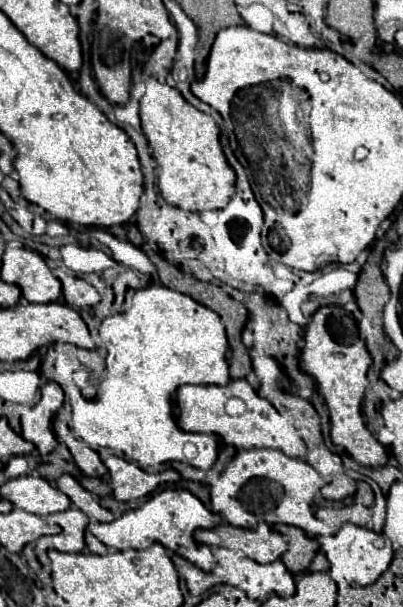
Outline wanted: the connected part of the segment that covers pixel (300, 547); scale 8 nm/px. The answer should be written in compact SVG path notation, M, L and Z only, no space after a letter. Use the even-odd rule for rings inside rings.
M278 525L278 531L282 533L284 541L286 541L286 553L282 555L282 563L292 571L292 573L300 573L308 567L308 563L312 561L312 557L316 555L316 551L320 549L318 541L310 541L302 535L302 531L294 531L290 525Z

